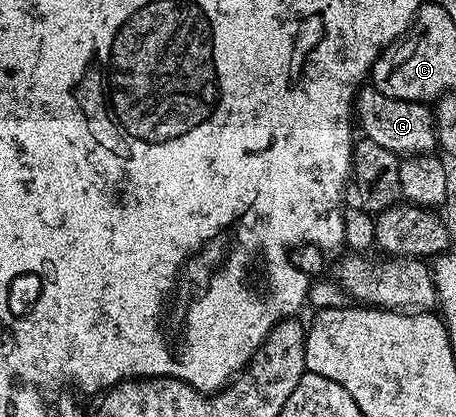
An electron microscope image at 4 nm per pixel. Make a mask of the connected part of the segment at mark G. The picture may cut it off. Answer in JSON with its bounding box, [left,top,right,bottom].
[354,84,438,156]

